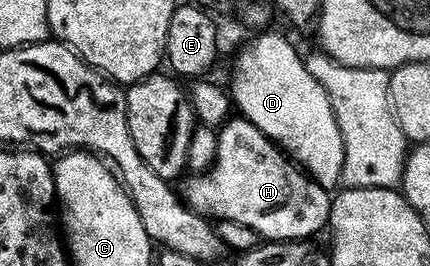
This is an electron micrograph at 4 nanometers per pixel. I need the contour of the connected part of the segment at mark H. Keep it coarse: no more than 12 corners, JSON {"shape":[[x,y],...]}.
{"shape":[[240,115],[190,176],[194,213],[262,239],[329,223],[331,193]]}

